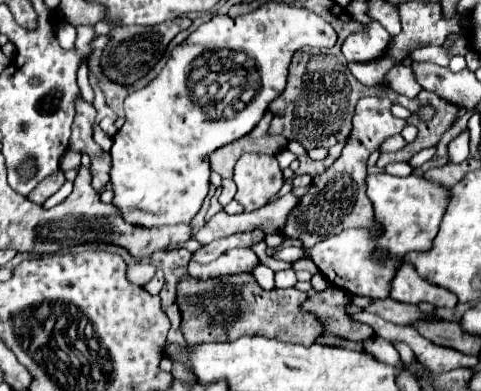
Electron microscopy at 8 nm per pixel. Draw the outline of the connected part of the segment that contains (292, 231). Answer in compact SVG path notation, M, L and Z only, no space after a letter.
M363 97L357 103L355 117L353 117L353 131L349 135L349 141L345 143L341 157L325 171L319 173L313 181L311 191L301 199L297 209L287 219L287 225L283 229L289 237L299 237L303 241L305 249L311 249L319 241L341 233L343 229L355 227L355 229L369 229L375 237L383 233L379 229L379 223L373 215L373 205L369 197L365 195L365 175L367 175L367 157L391 135L401 133L405 127L403 119L393 117L391 113L391 101L387 97Z

